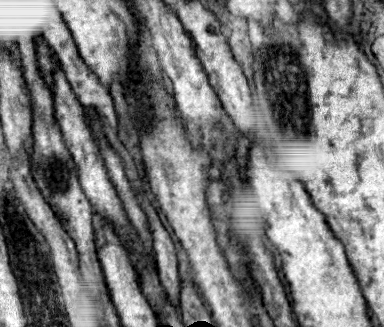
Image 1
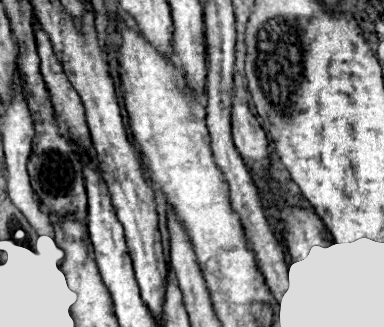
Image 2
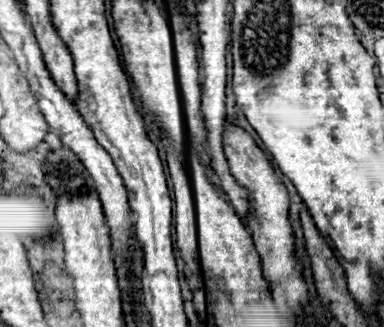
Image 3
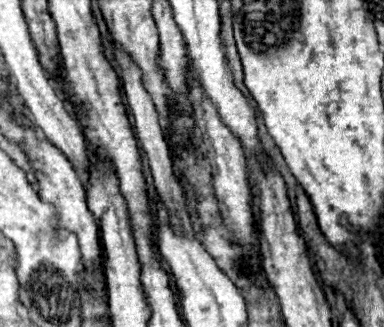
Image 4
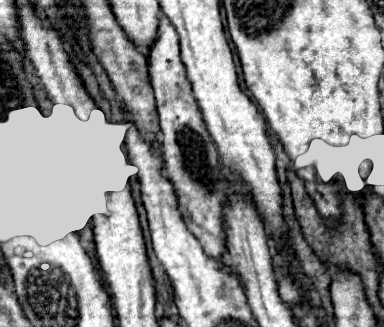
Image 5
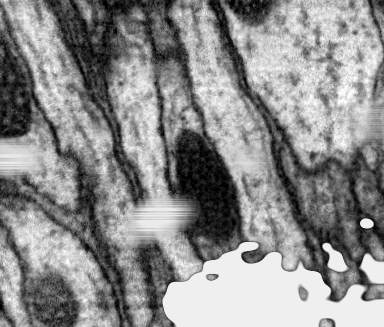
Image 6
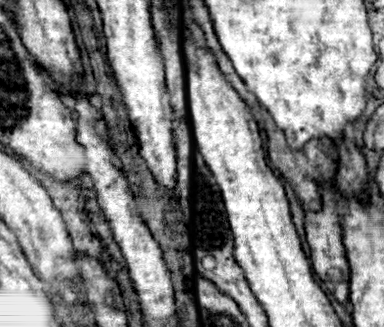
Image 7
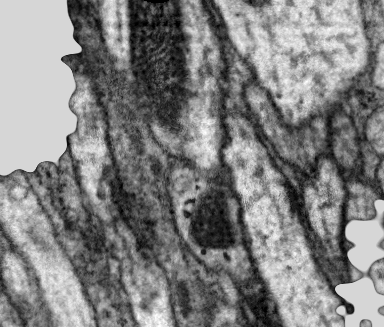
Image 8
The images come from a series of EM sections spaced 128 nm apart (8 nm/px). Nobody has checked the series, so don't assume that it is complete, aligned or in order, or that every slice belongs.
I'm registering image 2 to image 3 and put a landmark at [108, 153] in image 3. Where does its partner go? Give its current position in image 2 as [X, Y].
[96, 154]

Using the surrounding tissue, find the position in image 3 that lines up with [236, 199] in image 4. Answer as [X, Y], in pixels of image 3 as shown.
[229, 199]

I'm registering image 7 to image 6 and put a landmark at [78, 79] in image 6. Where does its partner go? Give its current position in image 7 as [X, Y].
[87, 78]

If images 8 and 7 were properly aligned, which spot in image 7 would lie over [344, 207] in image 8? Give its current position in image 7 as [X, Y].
[335, 208]

